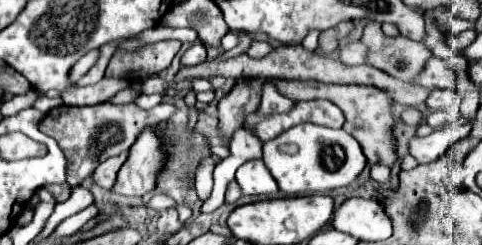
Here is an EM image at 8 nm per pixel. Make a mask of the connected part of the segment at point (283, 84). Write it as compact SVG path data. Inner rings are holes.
M274 79L274 83L278 85L278 91L294 101L302 101L302 99L330 99L332 103L336 103L344 117L344 129L356 137L356 141L362 145L362 151L368 159L368 165L376 165L382 163L386 167L394 165L398 161L398 153L396 153L396 137L394 137L394 101L392 95L384 89L372 87L372 85L326 85L326 83L318 83L318 81L284 81L284 79Z

